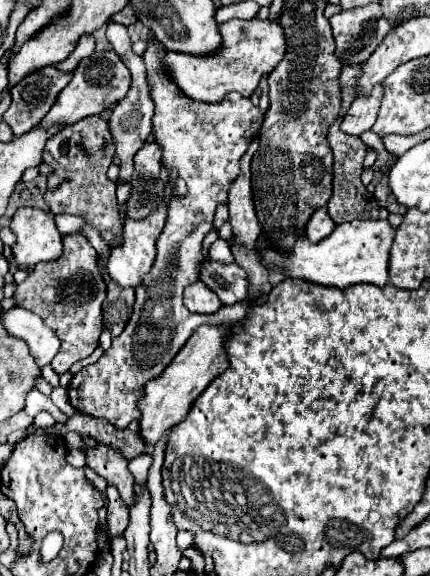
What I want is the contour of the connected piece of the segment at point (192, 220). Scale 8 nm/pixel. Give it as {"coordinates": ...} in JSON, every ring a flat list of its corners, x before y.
{"coordinates":[[150,43,150,47,144,53,144,63,148,73,152,73,152,99,156,103,156,113,154,113,154,137,156,143,162,145,162,161,170,171,170,181,174,181,176,177,182,177,188,185,188,197,186,199,172,199,172,205,168,207,168,219,166,225,162,229,160,241,158,241,158,255,156,255,156,265,152,265,152,273,148,273,148,277,144,277,144,281,140,283,140,289,136,289,136,303,134,303,134,313,126,325,126,329,120,333,120,337,112,339,112,347,108,351,104,351,104,355,84,367,82,371,78,371,70,385,68,385,68,395,70,395,70,405,86,415,92,417,102,417,106,421,110,421,112,425,124,429,124,425,128,425,134,419,140,419,140,413,136,409,136,397,140,395,140,389,152,379,158,377,164,367,174,359,174,355,186,345,186,341,192,337,192,333,200,327,200,325,234,325,238,323,246,311,250,309,250,301,240,301,232,307,220,307,214,315,196,315,190,313,188,309,184,309,182,303,182,291,186,285,190,285,192,281,198,279,198,263,202,261,202,239,206,237,206,233,212,229,212,219,214,219,214,211,220,203,226,203,228,199,228,185,232,181,232,177,236,177,236,173,240,173,238,161,244,155,244,149,248,149,250,141,254,135,258,135,260,125,264,121,264,113,252,105,250,99,240,97,238,93,230,93,220,105,200,105,198,101,188,101,188,97,180,97,180,93,176,93,172,81,164,81,164,77,160,77,160,57,164,57,166,49,162,43]]}

